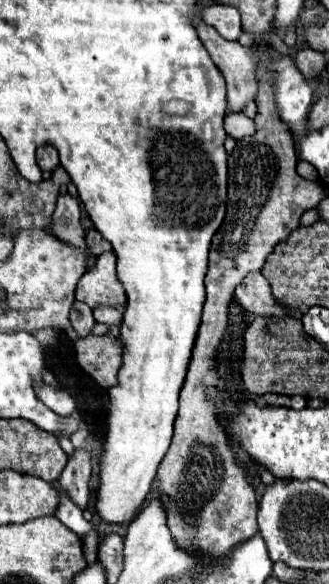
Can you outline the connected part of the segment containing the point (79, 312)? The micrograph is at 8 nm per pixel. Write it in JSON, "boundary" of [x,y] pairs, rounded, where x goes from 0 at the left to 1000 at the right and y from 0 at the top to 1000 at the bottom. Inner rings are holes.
{"boundary":[[[225,519],[219,533],[213,533],[213,553],[225,560],[225,567],[243,574],[243,577],[261,577],[280,560],[286,560],[286,543],[280,543],[280,529],[261,526],[261,519]]]}

